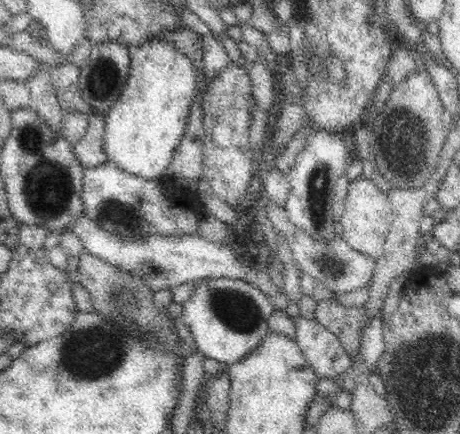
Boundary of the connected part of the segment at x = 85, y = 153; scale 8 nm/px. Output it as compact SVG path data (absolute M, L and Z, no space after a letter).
M93 113L88 133L71 143L73 154L83 170L94 169L105 163L102 151L104 113Z

